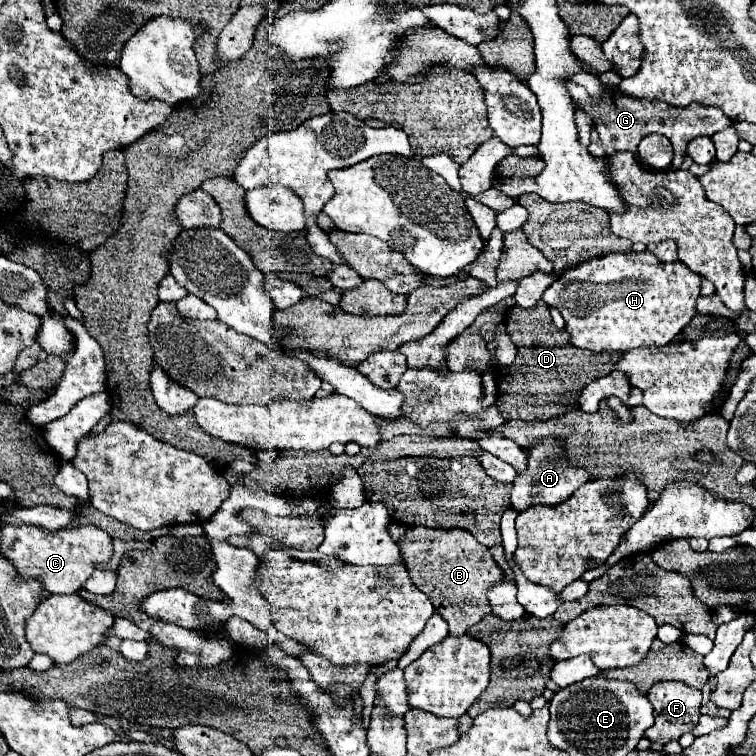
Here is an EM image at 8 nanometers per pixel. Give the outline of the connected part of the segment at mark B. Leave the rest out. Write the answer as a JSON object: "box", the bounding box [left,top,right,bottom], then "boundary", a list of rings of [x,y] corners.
{"box":[401,526,504,636],"boundary":[[[414,526],[410,528],[410,540],[403,543],[401,553],[412,582],[432,600],[436,612],[448,622],[452,636],[466,634],[470,626],[490,614],[488,592],[492,586],[504,582],[504,570],[494,562],[490,550],[476,542],[468,530]]]}

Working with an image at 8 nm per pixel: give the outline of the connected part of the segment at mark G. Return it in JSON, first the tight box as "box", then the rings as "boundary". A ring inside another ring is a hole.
{"box":[568,84,732,170],"boundary":[[[568,84],[568,92],[572,99],[590,116],[596,132],[600,134],[600,140],[606,148],[610,150],[636,150],[632,142],[640,142],[640,136],[648,136],[648,134],[664,134],[674,148],[674,158],[672,164],[668,168],[676,170],[682,164],[682,158],[686,154],[686,146],[692,138],[696,136],[714,136],[716,132],[722,132],[724,128],[728,128],[732,124],[732,120],[716,106],[704,106],[698,102],[692,102],[684,108],[676,108],[670,106],[662,100],[636,100],[636,98],[628,97],[616,86],[606,86],[601,98],[597,102],[593,102],[586,88],[578,86],[578,84]]]}

